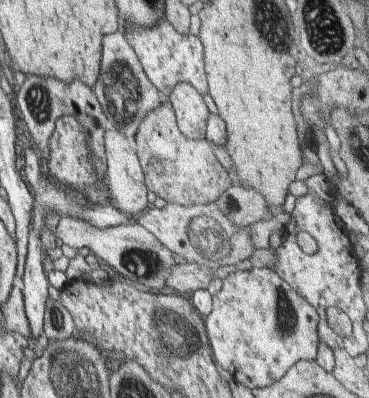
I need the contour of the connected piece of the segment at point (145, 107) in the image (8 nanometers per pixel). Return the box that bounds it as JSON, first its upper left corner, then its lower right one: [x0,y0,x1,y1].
[92,28,163,141]

